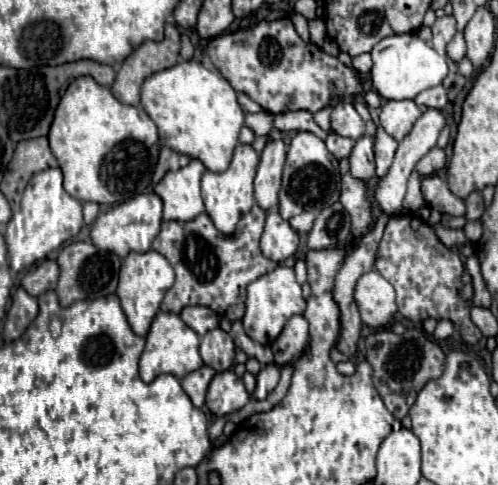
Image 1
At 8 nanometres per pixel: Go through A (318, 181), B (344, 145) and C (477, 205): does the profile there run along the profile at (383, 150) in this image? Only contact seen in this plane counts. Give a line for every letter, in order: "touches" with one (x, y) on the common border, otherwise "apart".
A: apart
B: apart
C: apart

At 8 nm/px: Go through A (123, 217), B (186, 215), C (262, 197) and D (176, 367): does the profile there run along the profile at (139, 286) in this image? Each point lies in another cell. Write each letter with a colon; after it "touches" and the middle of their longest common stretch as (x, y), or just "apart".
A: touches (136, 252)
B: apart
C: apart
D: touches (151, 323)

